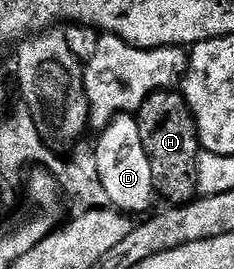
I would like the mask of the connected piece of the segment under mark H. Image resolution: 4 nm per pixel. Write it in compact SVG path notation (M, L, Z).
M159 89L146 99L135 116L139 139L143 139L143 151L147 151L147 163L151 163L156 196L173 207L189 204L198 196L197 156L203 152L189 104L180 92Z

